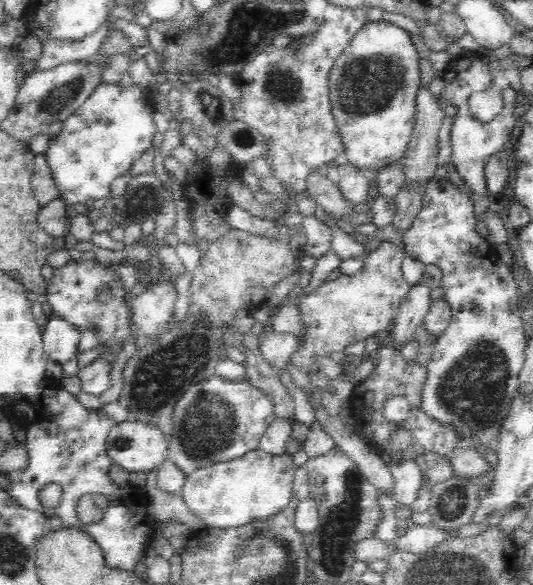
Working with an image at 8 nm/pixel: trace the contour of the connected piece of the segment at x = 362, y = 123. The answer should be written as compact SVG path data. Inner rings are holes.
M378 21L368 22L362 27L354 38L352 38L352 41L346 46L346 49L340 54L340 57L334 61L329 74L331 114L333 115L338 135L340 135L340 140L342 141L342 157L346 162L350 163L352 167L356 167L358 170L377 170L378 172L382 170L382 168L386 168L386 166L400 161L405 155L414 127L416 90L418 90L418 86L420 85L419 60L420 56L417 54L417 50L411 42L411 38L407 31L398 28L398 26Z

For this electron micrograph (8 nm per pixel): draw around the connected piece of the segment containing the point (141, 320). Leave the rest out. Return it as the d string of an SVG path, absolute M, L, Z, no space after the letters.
M167 278L148 284L140 295L131 298L131 320L137 325L137 334L152 335L155 342L173 316L176 298L174 282Z

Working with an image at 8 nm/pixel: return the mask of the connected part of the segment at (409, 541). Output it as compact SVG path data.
M409 523L406 534L395 539L394 550L419 555L446 539L449 539L446 538L446 532L432 523L425 526Z

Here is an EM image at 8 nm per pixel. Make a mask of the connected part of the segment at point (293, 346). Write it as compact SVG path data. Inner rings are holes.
M262 332L259 341L259 351L265 356L266 362L273 368L284 367L286 362L301 347L301 337L297 333Z

